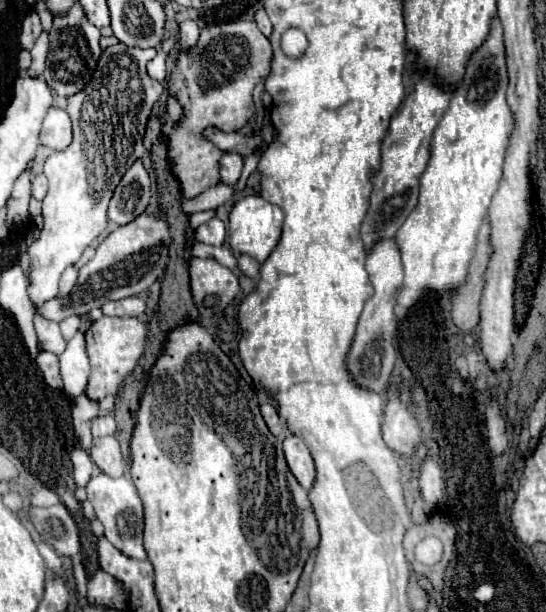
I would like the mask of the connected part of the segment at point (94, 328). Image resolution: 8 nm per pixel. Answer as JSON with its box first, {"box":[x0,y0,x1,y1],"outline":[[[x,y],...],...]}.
{"box":[85,316,147,402],"outline":[[[101,316],[91,324],[91,328],[85,332],[87,338],[87,354],[91,360],[91,376],[87,384],[87,396],[89,400],[101,402],[105,396],[117,396],[127,376],[133,374],[139,360],[143,358],[145,344],[147,344],[147,320],[145,318],[119,318],[119,316]]]}

